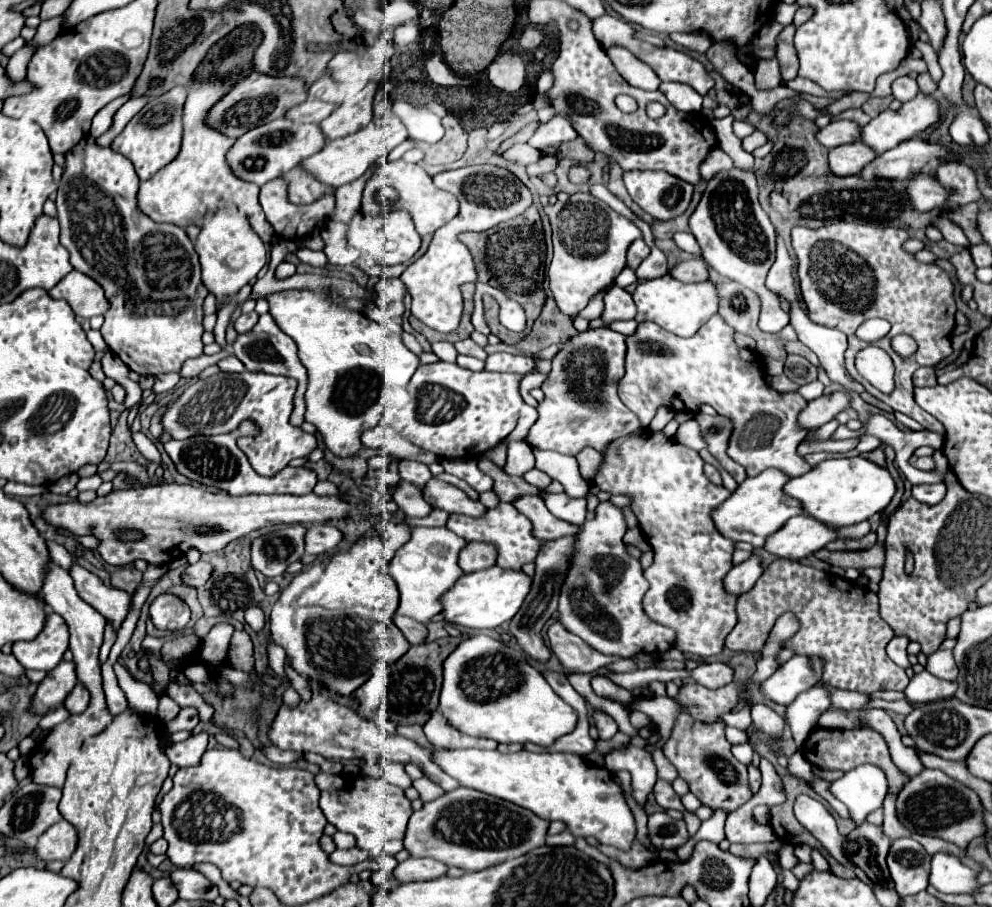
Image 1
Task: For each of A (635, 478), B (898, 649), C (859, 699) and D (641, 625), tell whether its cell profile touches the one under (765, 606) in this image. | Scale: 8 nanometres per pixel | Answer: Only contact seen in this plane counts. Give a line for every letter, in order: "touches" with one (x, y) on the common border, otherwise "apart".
A: touches (735, 624)
B: touches (890, 657)
C: touches (849, 690)
D: apart

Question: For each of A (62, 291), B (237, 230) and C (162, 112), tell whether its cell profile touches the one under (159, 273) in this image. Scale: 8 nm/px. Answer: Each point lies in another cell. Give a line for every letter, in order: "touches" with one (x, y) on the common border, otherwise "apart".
A: touches (98, 284)
B: touches (199, 262)
C: touches (128, 160)

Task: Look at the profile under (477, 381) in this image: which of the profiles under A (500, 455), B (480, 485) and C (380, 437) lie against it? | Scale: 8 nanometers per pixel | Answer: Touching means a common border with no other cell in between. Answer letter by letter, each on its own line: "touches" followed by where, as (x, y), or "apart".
A: touches (493, 448)
B: touches (458, 457)
C: touches (423, 448)

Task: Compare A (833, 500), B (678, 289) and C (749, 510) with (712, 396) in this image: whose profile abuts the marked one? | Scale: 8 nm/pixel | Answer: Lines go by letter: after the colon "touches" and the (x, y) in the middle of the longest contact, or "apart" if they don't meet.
A: touches (802, 474)
B: touches (673, 332)
C: touches (769, 468)

